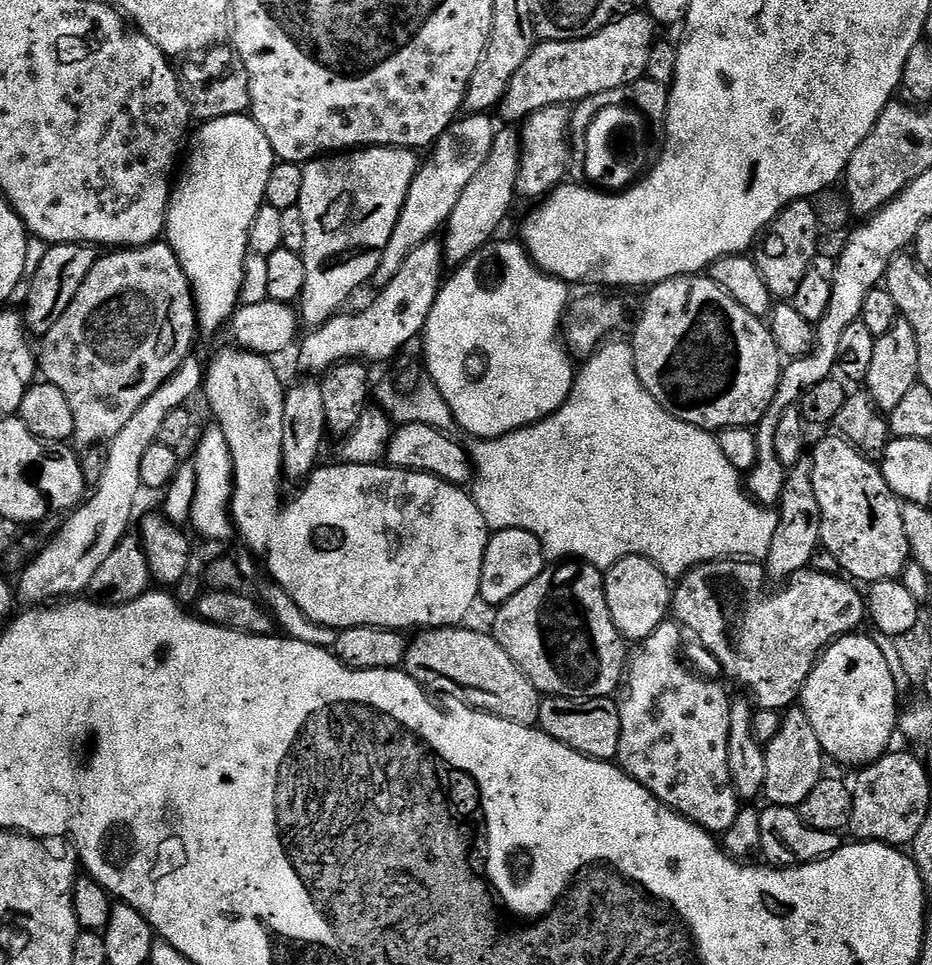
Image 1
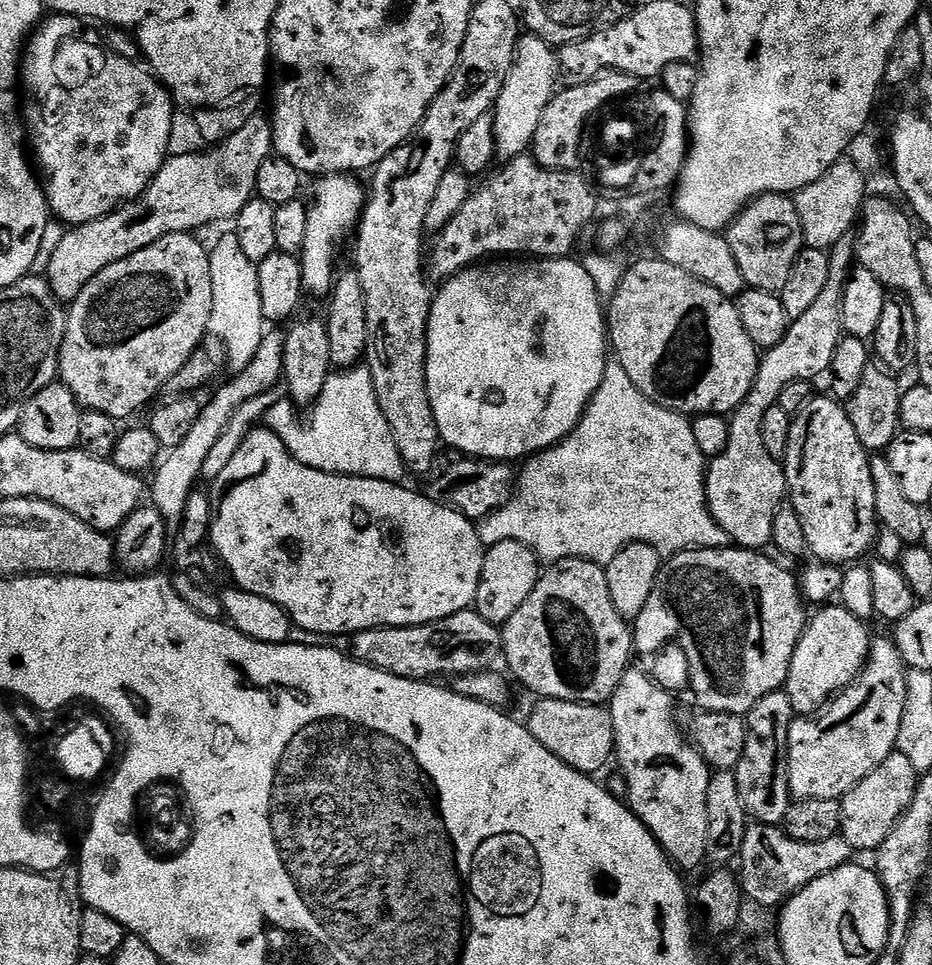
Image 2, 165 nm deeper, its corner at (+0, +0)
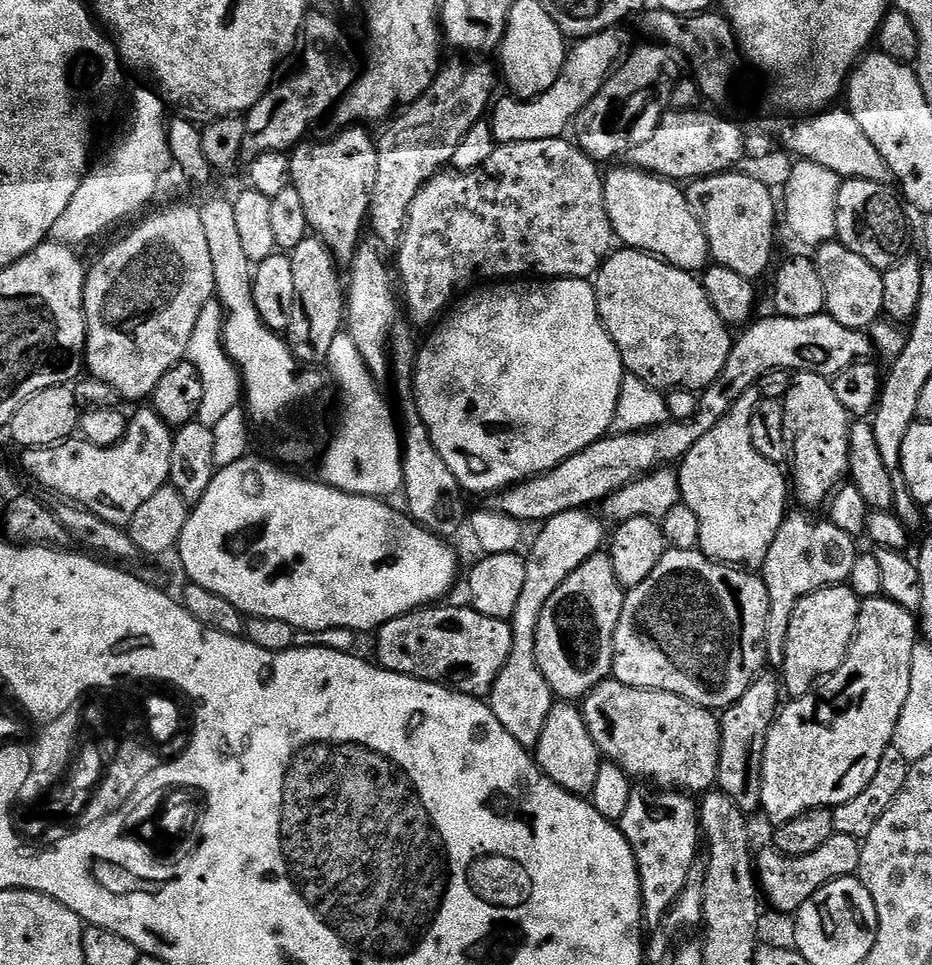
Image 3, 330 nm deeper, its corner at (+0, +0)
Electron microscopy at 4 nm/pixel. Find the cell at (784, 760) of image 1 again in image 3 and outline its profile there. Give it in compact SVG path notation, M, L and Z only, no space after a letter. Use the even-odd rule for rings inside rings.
M769 674L756 677L754 683L720 716L720 757L716 784L746 814L760 808L762 758L768 732L782 707L782 684Z

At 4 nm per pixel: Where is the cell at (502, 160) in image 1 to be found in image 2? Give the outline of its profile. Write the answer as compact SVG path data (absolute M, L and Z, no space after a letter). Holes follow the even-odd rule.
M531 34L521 35L516 47L516 57L510 66L510 74L506 74L506 82L502 86L502 94L498 94L496 106L491 113L494 122L494 138L496 139L496 154L501 161L507 162L525 155L534 142L534 134L538 134L538 122L542 122L542 113L550 106L552 97L558 91L556 79L561 79L560 57L557 49L542 38Z

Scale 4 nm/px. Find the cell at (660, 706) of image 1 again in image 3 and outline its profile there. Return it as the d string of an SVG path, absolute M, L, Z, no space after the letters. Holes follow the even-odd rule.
M636 786L633 787L629 806L618 821L618 826L626 842L630 842L630 850L634 850L634 858L638 862L644 923L655 926L688 885L690 870L697 867L696 847L699 849L702 844L697 801L679 790Z

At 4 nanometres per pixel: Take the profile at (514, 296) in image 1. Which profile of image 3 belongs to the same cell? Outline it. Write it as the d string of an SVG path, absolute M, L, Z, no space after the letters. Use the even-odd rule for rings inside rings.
M520 278L515 282L496 282L491 286L480 286L469 291L435 325L434 331L436 333L425 344L423 341L419 345L416 354L416 370L412 373L414 403L419 408L420 416L430 430L430 438L434 442L438 454L442 454L442 462L446 462L446 466L450 466L450 474L454 474L454 478L458 478L465 493L495 494L503 488L509 488L512 484L531 480L533 476L541 476L543 472L549 472L551 468L558 466L566 458L570 458L570 454L578 454L578 450L609 435L616 419L618 394L626 375L626 369L618 354L618 346L614 346L606 326L600 321L596 305L596 289L588 280L548 278L541 282L536 278Z

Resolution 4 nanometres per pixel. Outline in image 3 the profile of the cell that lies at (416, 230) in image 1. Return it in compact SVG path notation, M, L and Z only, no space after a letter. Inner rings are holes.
M609 30L600 32L597 36L585 36L579 42L573 43L568 53L568 61L562 66L558 82L554 82L554 86L550 86L550 90L546 90L541 96L535 96L532 100L497 99L490 112L492 136L497 145L563 137L567 133L564 131L567 128L569 131L576 116L598 95L604 81L617 67L621 59L618 33L619 31Z

